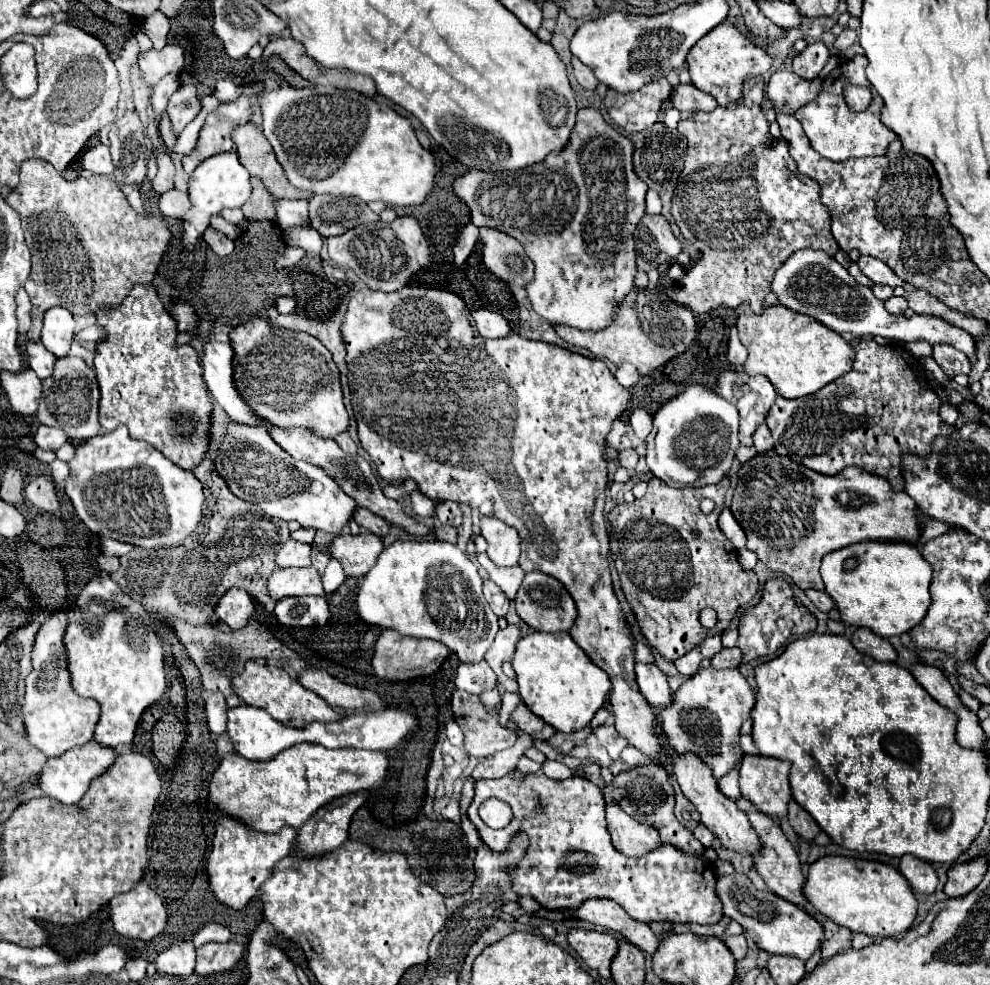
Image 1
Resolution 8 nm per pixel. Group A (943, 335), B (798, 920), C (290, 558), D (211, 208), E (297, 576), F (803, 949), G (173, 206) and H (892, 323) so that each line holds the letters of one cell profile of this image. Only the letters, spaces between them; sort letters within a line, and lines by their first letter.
A H
B F
C
D
E
G

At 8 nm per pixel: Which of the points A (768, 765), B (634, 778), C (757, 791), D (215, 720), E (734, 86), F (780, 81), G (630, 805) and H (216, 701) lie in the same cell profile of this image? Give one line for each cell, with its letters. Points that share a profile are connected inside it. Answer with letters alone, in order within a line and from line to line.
A C
B G
D H
E
F

